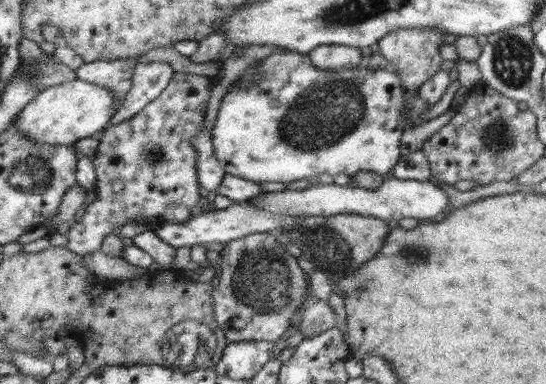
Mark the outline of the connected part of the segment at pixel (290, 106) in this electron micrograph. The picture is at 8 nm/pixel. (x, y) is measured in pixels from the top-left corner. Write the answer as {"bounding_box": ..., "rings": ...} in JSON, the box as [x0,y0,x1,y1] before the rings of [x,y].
{"bounding_box":[212,52,404,183],"rings":[[[274,52],[260,59],[260,78],[256,84],[245,85],[238,84],[237,81],[231,85],[231,89],[225,94],[218,109],[215,126],[212,129],[212,138],[216,156],[221,167],[227,174],[236,175],[241,179],[255,183],[265,183],[265,181],[277,183],[291,183],[299,179],[308,179],[312,181],[321,173],[327,173],[332,177],[338,173],[344,173],[351,176],[358,171],[372,171],[377,175],[385,175],[390,169],[395,168],[399,157],[399,138],[404,130],[404,105],[402,87],[400,86],[400,77],[389,67],[385,69],[369,70],[367,68],[351,68],[342,70],[324,70],[315,67],[306,54],[297,52]]]}

